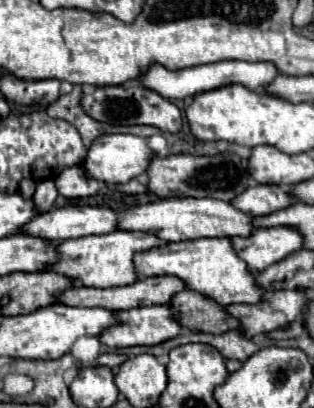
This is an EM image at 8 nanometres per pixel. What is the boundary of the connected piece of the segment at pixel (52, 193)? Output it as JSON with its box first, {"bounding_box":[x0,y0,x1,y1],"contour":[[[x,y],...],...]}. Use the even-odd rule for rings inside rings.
{"bounding_box":[34,180,58,212],"contour":[[[42,180],[36,186],[36,194],[34,194],[34,212],[48,212],[54,206],[58,192],[52,180]]]}

